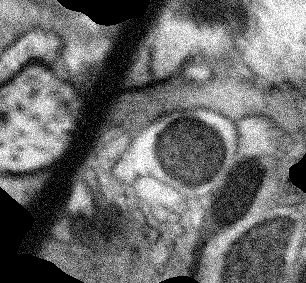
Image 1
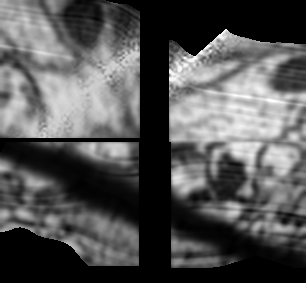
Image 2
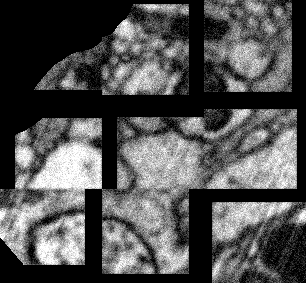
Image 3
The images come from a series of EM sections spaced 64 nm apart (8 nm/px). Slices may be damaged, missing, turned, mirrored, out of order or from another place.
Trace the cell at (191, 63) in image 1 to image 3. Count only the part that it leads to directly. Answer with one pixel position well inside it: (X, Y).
(258, 136)

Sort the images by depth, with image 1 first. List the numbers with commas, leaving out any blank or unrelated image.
1, 3, 2

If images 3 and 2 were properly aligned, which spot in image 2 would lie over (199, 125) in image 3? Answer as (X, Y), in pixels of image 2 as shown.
(203, 193)

